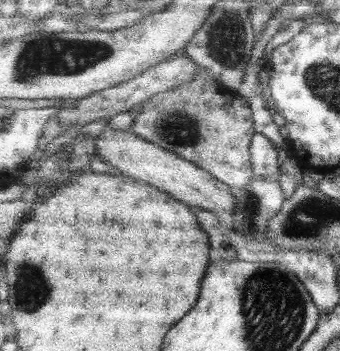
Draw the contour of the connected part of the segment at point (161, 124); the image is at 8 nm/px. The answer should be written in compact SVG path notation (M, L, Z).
M203 70L195 81L147 99L139 109L133 133L194 162L235 190L246 191L256 177L252 146L258 131L254 117L253 107L240 94L225 90L209 70Z

